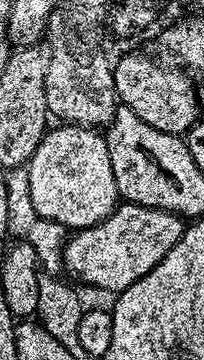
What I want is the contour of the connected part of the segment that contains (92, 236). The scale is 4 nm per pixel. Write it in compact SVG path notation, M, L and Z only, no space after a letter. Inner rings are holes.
M120 202L105 221L101 221L92 227L80 227L68 238L67 244L63 247L63 265L69 272L72 271L83 283L88 283L91 287L100 287L103 291L118 293L124 291L133 281L145 277L153 265L181 241L185 226L184 216L175 215L171 211L162 211L156 207L143 207L139 203Z

